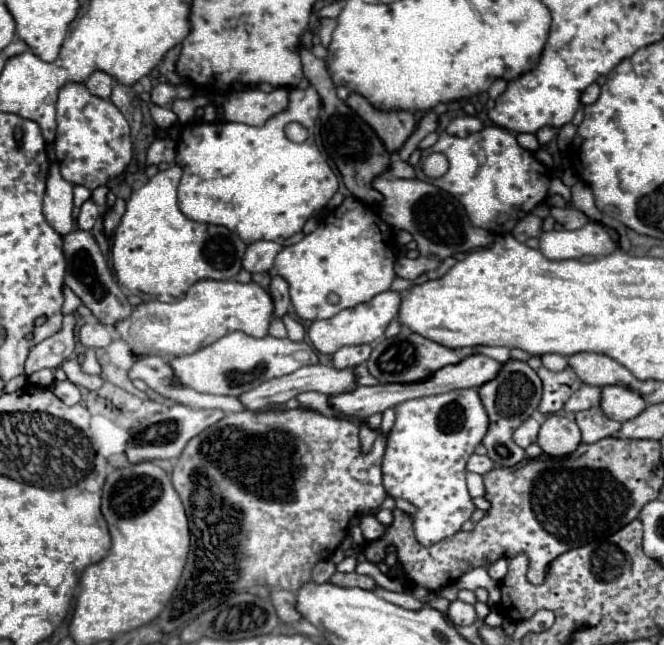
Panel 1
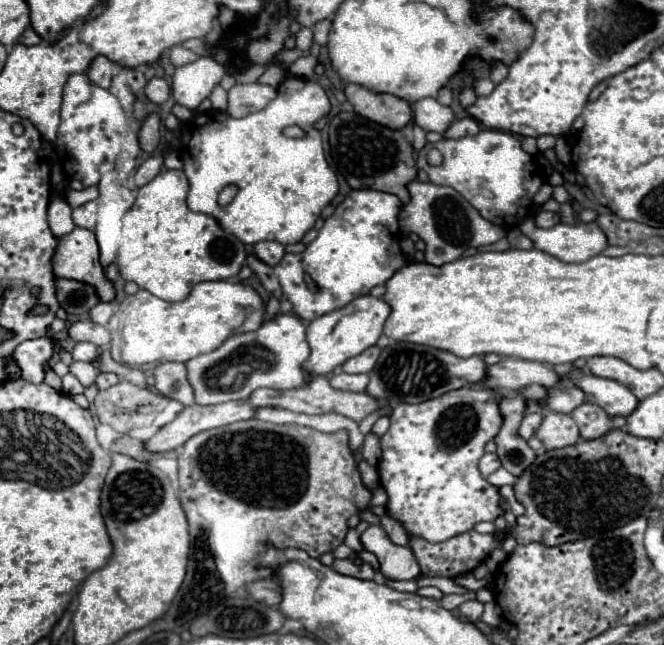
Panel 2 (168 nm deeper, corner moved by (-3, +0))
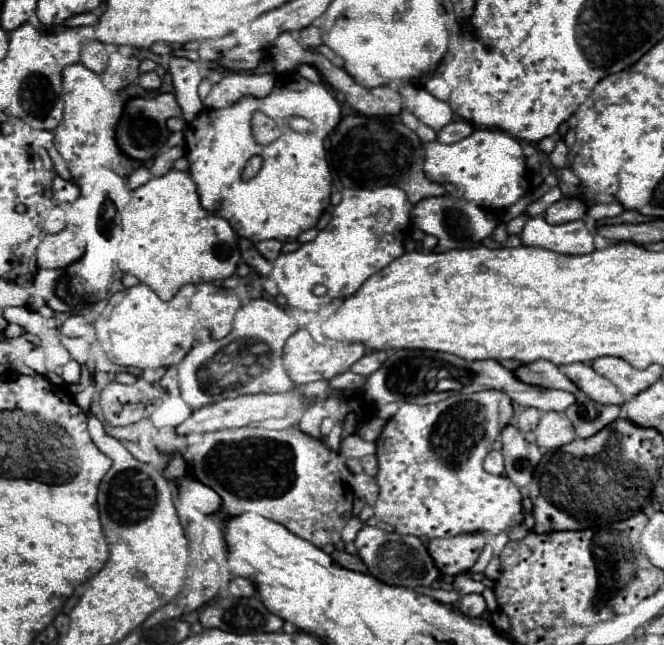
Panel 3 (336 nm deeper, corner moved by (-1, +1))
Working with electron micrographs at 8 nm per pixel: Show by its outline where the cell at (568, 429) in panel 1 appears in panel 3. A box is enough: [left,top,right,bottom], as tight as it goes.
[536,411,576,449]

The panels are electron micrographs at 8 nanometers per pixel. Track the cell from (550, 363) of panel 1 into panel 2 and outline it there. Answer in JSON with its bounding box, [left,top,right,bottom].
[554,364,638,418]

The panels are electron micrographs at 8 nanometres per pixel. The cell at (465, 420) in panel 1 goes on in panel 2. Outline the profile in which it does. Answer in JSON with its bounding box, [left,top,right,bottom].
[378,386,502,542]

